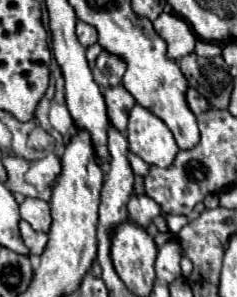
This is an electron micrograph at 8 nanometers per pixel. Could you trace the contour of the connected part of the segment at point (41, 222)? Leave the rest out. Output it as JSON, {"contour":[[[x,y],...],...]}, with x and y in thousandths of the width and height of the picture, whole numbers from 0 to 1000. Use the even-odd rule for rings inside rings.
{"contour":[[[114,663],[114,670],[89,684],[89,737],[122,744],[122,758],[131,758],[148,778],[198,785],[198,778],[207,778],[207,758],[215,758],[207,684],[181,677],[181,670],[131,670],[131,663]]]}

